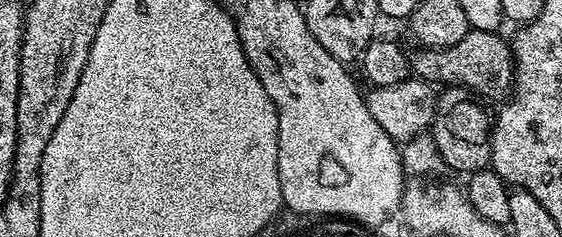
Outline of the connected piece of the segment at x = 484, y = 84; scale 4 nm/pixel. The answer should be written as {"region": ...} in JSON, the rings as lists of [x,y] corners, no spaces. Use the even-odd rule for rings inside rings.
{"region":[[[470,29],[467,36],[459,39],[459,43],[446,49],[418,48],[416,50],[418,53],[414,52],[411,57],[412,76],[441,87],[463,85],[470,93],[481,99],[508,98],[513,88],[515,66],[510,42],[506,38],[504,41],[501,36],[500,32]]]}

